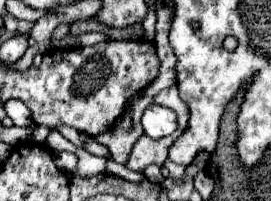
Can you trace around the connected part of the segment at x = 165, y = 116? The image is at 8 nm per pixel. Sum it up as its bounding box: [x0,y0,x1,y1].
[142,104,176,138]

